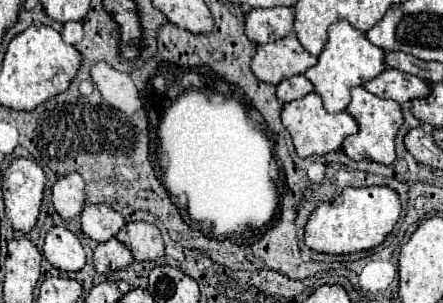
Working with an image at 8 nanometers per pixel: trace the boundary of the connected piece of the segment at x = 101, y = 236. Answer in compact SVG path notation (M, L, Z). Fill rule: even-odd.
M85 204L81 212L83 232L95 242L107 242L109 238L117 236L123 224L123 216L107 204Z

